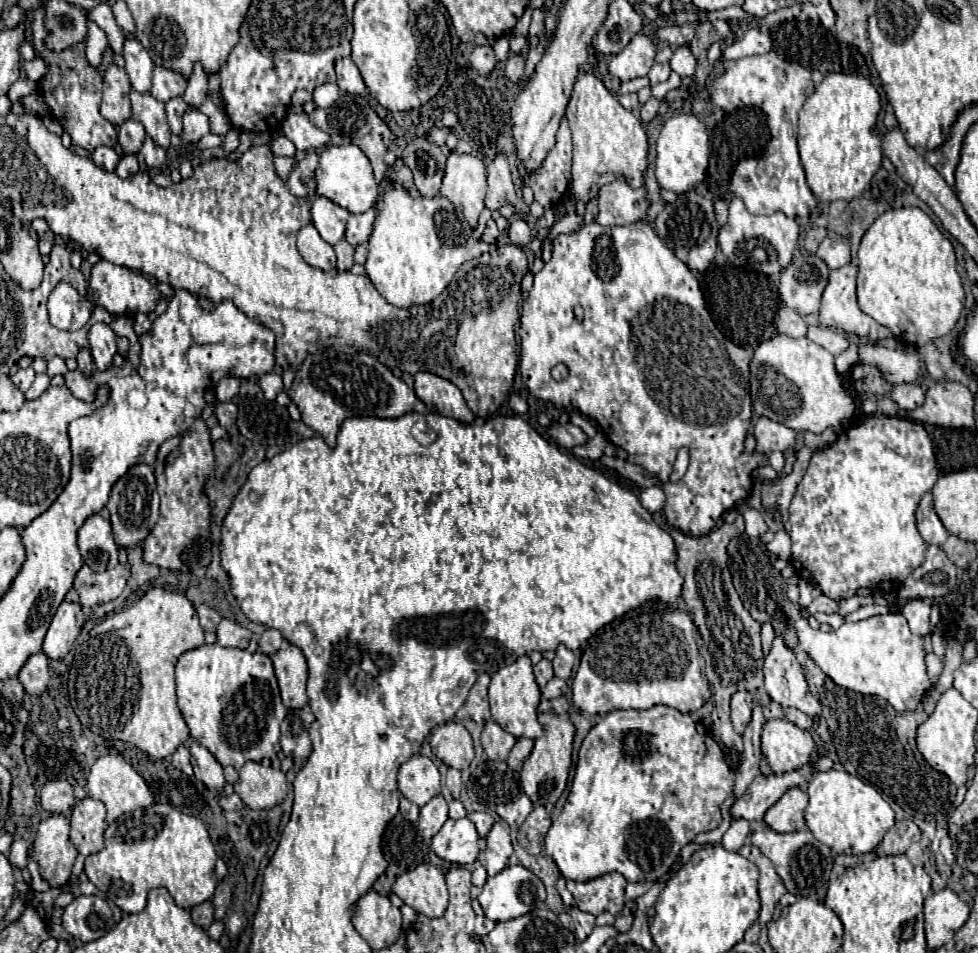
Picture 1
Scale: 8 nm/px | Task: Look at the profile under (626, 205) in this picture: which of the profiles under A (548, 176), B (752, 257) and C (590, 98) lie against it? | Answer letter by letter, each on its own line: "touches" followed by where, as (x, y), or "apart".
A: apart
B: apart
C: touches (617, 180)

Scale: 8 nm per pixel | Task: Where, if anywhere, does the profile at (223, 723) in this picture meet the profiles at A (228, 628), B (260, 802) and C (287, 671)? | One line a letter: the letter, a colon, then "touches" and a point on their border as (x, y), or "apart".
A: touches (230, 647)
B: touches (250, 760)
C: touches (277, 683)

